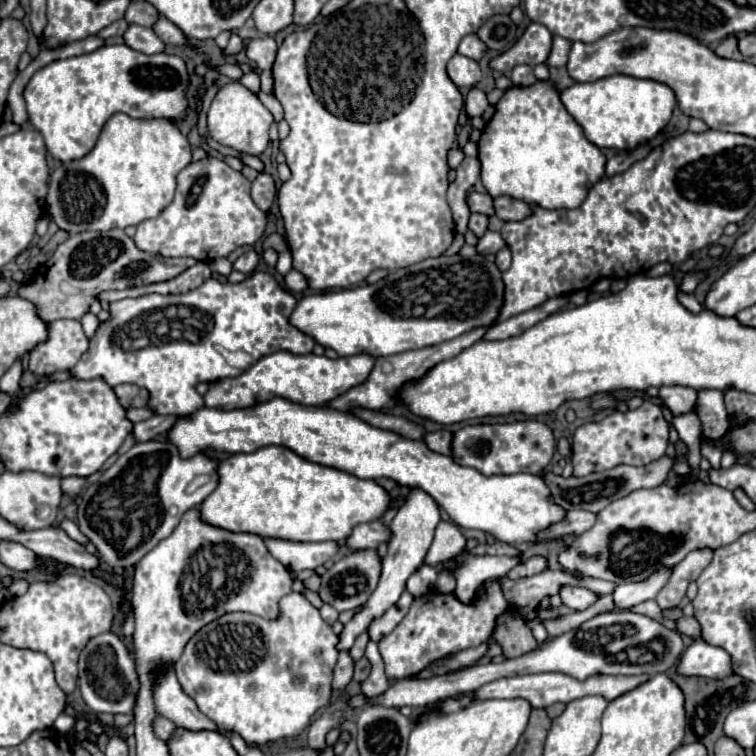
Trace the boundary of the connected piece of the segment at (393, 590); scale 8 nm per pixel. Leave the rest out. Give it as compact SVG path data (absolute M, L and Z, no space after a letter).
M409 488L409 494L405 496L405 504L397 510L395 518L391 520L391 530L393 530L393 538L387 544L387 556L383 560L383 572L379 578L379 586L377 590L371 594L371 598L367 600L367 604L363 604L363 610L359 614L353 616L353 620L349 620L339 636L339 650L349 650L355 642L355 638L369 628L371 620L379 618L379 614L383 614L383 610L387 610L389 606L393 606L399 600L399 594L405 590L407 578L423 564L425 554L433 542L433 532L435 526L439 524L441 516L439 516L439 506L437 502L423 492L421 488Z

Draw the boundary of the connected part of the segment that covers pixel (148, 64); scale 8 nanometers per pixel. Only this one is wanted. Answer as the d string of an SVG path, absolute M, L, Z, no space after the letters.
M117 44L47 64L33 74L23 96L29 120L43 134L49 154L69 162L93 150L103 124L117 112L139 120L183 120L187 114L187 88L189 74L183 58L165 52L143 54Z

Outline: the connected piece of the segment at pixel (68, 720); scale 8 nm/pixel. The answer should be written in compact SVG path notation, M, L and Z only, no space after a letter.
M62 712L53 724L53 728L60 734L68 734L76 724L76 719L65 712Z

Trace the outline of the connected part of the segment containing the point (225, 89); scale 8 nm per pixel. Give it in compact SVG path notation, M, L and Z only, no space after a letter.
M229 82L221 86L211 102L207 112L207 128L209 136L223 146L229 146L237 152L245 154L261 154L269 144L269 126L273 122L271 112L261 104L261 100L249 92L239 82Z

